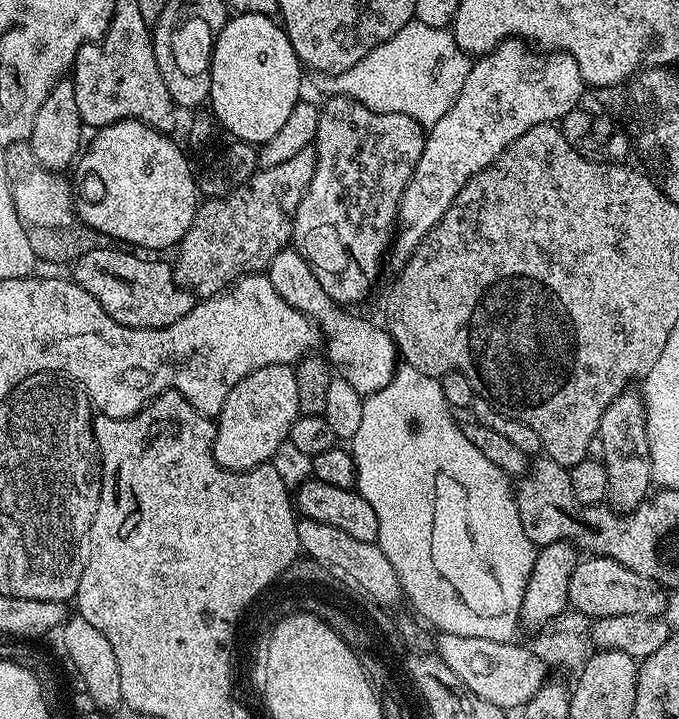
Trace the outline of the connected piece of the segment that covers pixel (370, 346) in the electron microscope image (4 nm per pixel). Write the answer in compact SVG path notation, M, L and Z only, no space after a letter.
M294 246L274 254L267 266L266 275L270 286L274 286L274 290L278 290L278 294L290 302L290 306L306 314L320 329L326 348L328 344L326 359L339 379L350 382L350 386L354 386L354 390L358 390L358 394L363 397L382 390L382 386L390 386L398 367L398 353L387 327L380 325L379 328L368 320L359 320L348 313L351 311L329 298L326 290L322 290L322 282L318 282L314 270L310 270L306 258L302 258Z

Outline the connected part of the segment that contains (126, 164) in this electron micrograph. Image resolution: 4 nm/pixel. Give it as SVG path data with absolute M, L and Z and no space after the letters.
M119 120L99 129L93 136L96 137L93 138L92 145L89 148L87 145L79 153L74 164L76 215L109 241L119 242L136 250L175 249L186 230L190 230L198 207L198 180L194 172L192 176L192 168L188 165L183 150L172 141L171 135L154 130L140 120Z

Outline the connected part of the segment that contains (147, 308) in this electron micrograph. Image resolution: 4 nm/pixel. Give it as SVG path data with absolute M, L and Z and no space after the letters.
M116 246L90 250L74 261L75 283L80 284L82 290L90 294L98 306L106 310L110 318L114 318L116 324L130 326L134 330L155 330L178 324L183 316L190 314L194 306L193 293L182 287L176 279L169 261L167 264L164 260L143 260L140 256L143 255Z

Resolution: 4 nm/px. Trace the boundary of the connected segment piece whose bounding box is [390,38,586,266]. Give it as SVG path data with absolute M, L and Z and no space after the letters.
M513 38L503 40L494 51L479 57L470 74L466 74L462 94L458 94L454 106L450 106L450 110L446 110L446 114L427 129L422 158L418 158L418 166L400 199L398 227L390 245L391 259L396 259L400 266L407 263L424 235L440 221L442 214L446 214L462 186L466 186L474 174L494 163L514 141L526 134L526 130L534 130L534 126L543 124L556 124L570 114L570 110L581 107L584 91L586 85L580 76L578 62L574 62L569 52L533 50L525 41Z

